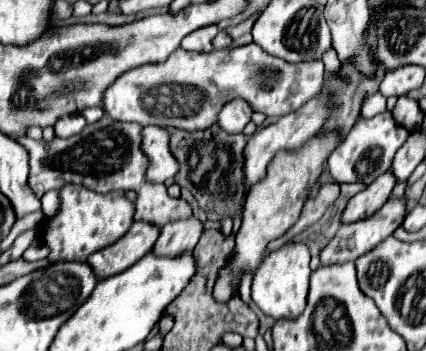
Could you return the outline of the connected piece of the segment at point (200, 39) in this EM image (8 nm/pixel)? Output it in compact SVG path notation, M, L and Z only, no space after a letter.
M205 26L201 30L195 30L191 36L185 36L181 42L181 48L185 50L195 50L195 52L211 52L211 40L219 32L217 26Z

